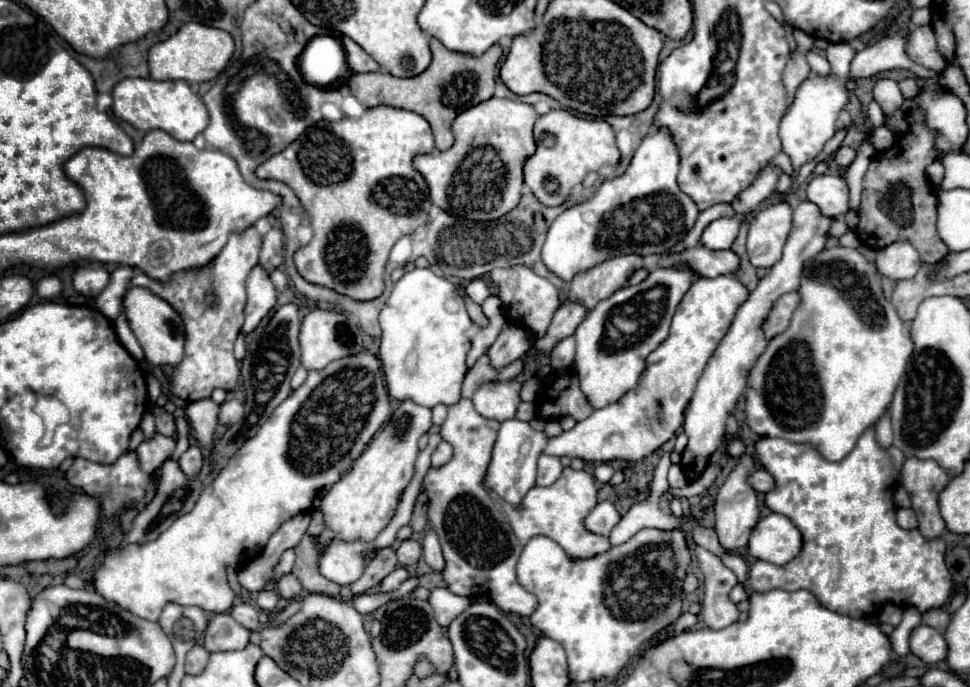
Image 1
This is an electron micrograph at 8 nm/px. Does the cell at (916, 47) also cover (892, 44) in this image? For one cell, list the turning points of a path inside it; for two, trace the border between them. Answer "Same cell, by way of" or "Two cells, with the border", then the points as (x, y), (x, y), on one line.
Two cells, with the border (907, 31), (905, 51), (908, 58), (917, 65), (934, 71), (937, 75)

